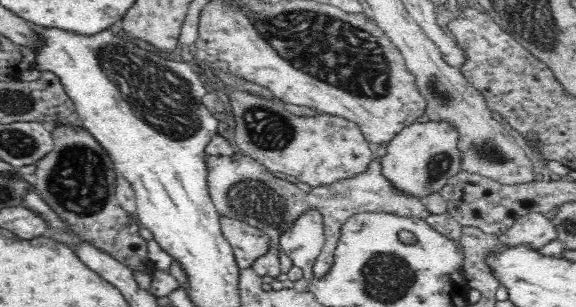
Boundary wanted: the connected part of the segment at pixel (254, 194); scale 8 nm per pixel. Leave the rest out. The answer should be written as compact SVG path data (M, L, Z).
M209 156L205 158L207 164L207 188L211 202L215 204L219 214L225 214L229 218L243 220L265 234L269 234L269 252L263 254L253 262L253 272L257 272L261 278L271 276L277 278L281 274L281 260L279 260L279 248L281 246L281 236L291 228L291 224L301 216L301 212L313 208L319 210L325 218L325 248L323 252L315 258L313 264L313 278L321 278L327 274L327 270L333 268L335 262L335 252L339 248L341 240L341 224L357 212L391 212L397 216L417 216L427 220L433 216L427 208L427 202L403 192L397 188L385 174L383 174L383 162L373 160L367 164L367 168L355 176L349 176L345 180L331 182L327 186L311 186L309 192L301 190L297 184L289 184L281 178L275 178L265 166L261 166L257 160L249 156Z

